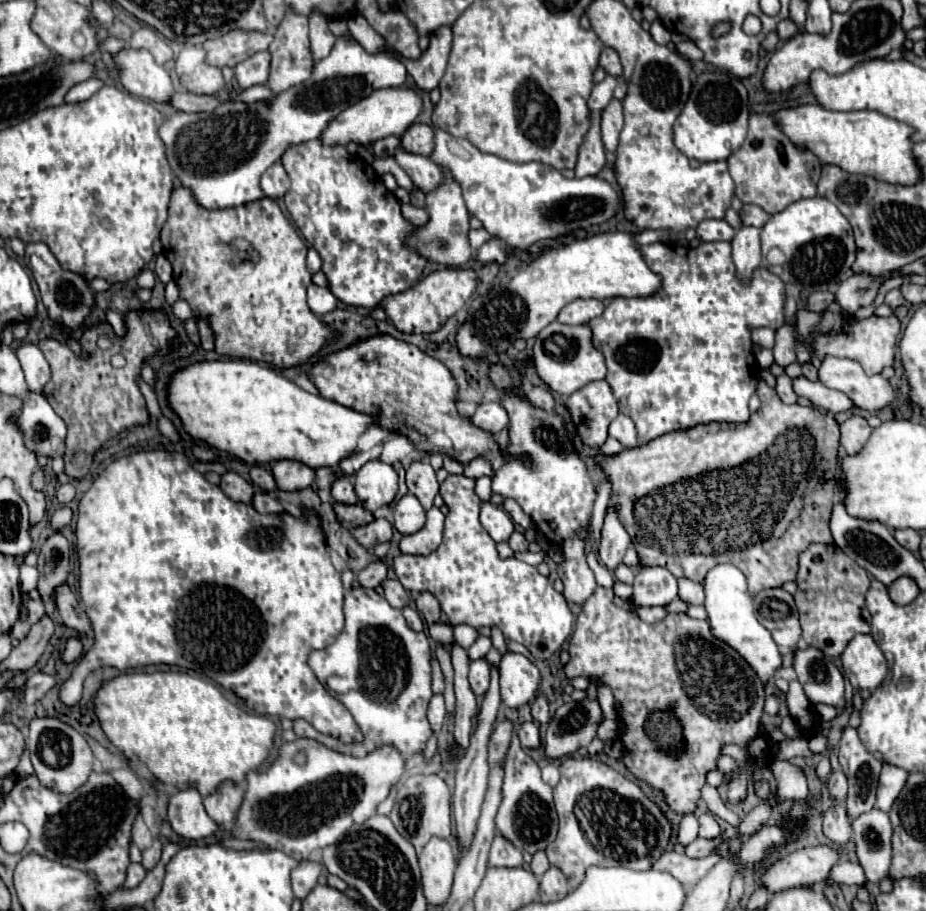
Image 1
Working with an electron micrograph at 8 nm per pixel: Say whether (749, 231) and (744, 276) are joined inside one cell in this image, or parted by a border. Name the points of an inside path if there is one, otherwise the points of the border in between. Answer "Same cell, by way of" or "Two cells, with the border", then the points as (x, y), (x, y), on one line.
Same cell, by way of (753, 247), (746, 273)

